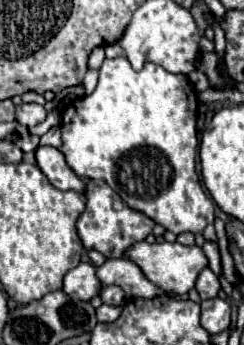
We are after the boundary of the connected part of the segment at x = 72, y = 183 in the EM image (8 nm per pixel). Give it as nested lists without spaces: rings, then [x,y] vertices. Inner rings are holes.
[[[38,146],[36,148],[36,164],[42,170],[42,174],[50,180],[52,186],[58,190],[74,190],[84,192],[84,180],[80,180],[72,170],[68,170],[68,164],[64,162],[64,156],[58,148],[52,146]]]

